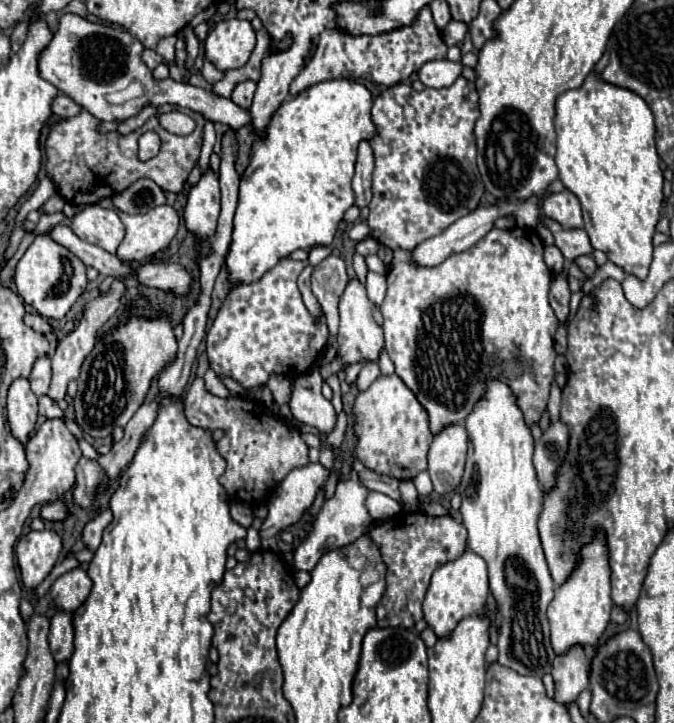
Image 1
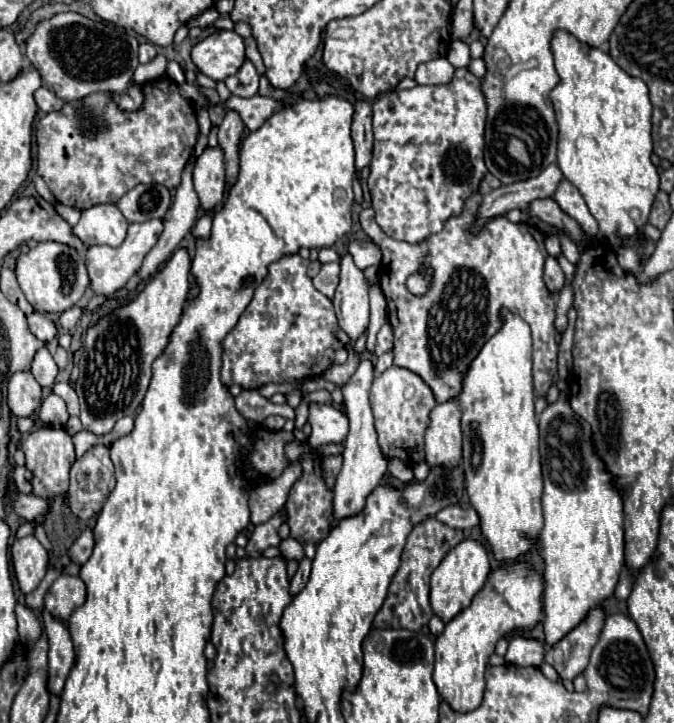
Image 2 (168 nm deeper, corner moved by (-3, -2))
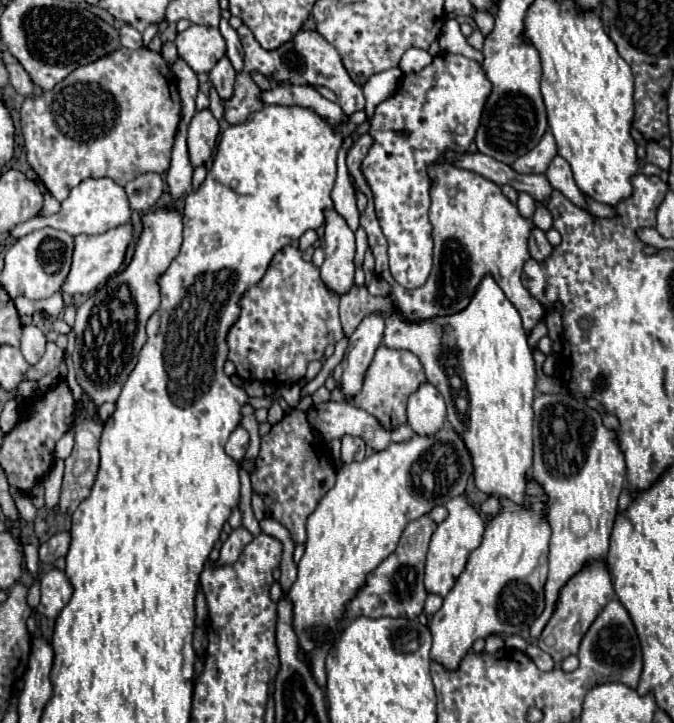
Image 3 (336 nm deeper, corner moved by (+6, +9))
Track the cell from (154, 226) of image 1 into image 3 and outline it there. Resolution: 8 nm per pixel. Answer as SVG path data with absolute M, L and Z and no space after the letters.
M122 224L116 226L104 234L98 236L76 236L76 248L74 248L74 260L72 260L72 270L62 286L62 292L66 294L90 294L94 290L98 290L100 286L106 284L106 280L110 276L114 276L122 264L124 264L124 256L126 256L126 248L132 242L132 224Z

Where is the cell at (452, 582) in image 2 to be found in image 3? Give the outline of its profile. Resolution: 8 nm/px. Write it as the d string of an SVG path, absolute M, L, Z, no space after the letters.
M456 496L448 500L446 508L448 508L448 518L442 524L438 524L436 532L432 534L430 548L428 548L428 560L426 560L426 574L424 574L426 590L442 598L452 590L452 584L456 584L460 572L464 572L470 552L480 546L480 540L484 534L484 522L478 510L470 506L464 496Z

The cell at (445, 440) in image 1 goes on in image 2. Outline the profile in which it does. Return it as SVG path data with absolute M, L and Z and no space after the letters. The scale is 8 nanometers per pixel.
M455 401L437 403L429 413L429 427L425 429L425 461L429 467L445 463L445 467L459 465L461 459L461 411Z

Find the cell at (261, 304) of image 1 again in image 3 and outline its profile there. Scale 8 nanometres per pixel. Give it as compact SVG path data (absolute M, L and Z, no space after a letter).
M284 246L272 258L266 274L258 284L248 288L248 292L240 298L240 316L232 324L226 344L228 344L228 360L236 366L236 374L242 380L260 380L266 384L282 386L300 382L306 374L306 366L312 360L324 358L324 348L328 344L336 344L342 340L342 326L338 318L338 296L332 294L326 284L320 280L318 268L312 262L302 260L302 252L294 246Z

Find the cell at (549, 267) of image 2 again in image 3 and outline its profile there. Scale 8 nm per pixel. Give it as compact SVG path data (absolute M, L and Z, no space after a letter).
M538 228L532 230L530 240L528 240L528 246L530 246L530 256L534 260L546 260L552 254L552 246L546 240L546 234L542 230L538 230Z

